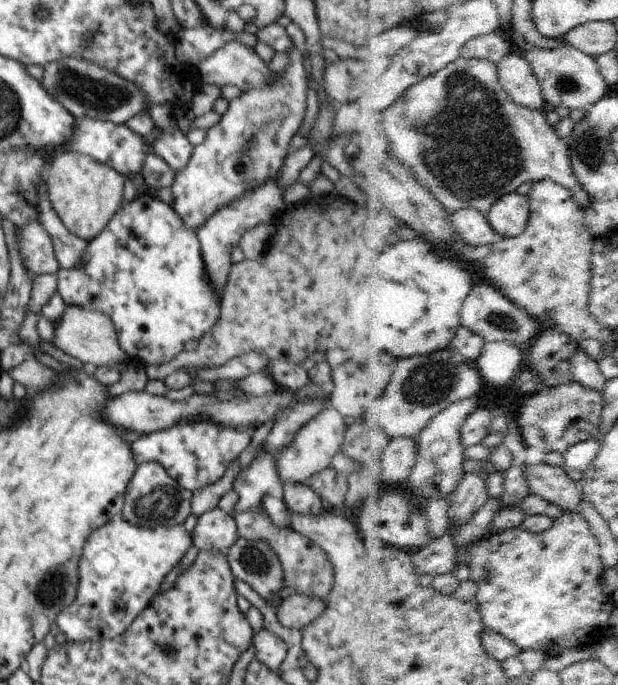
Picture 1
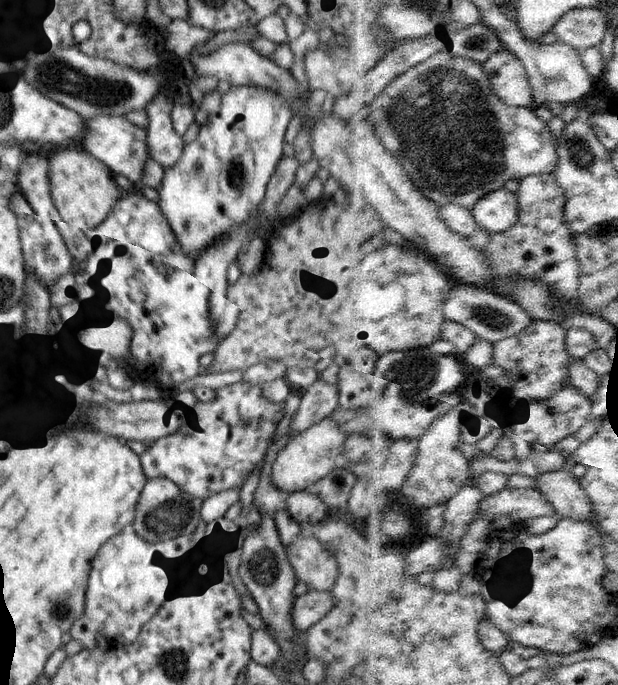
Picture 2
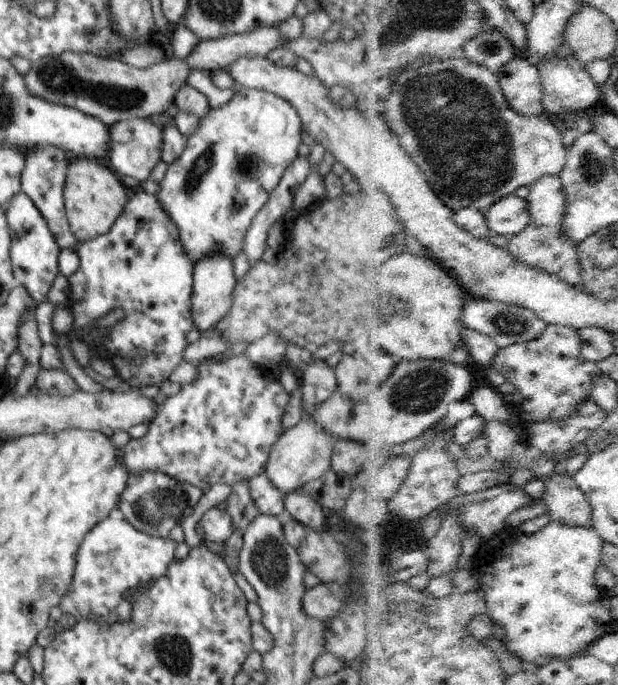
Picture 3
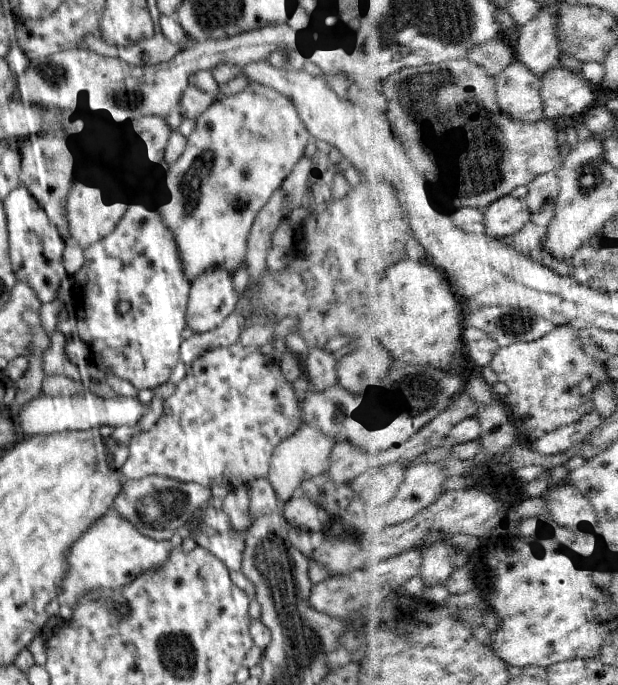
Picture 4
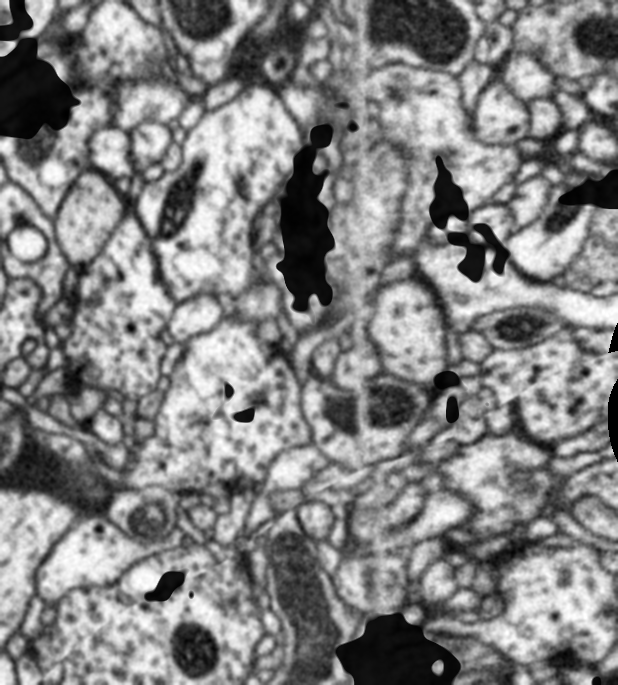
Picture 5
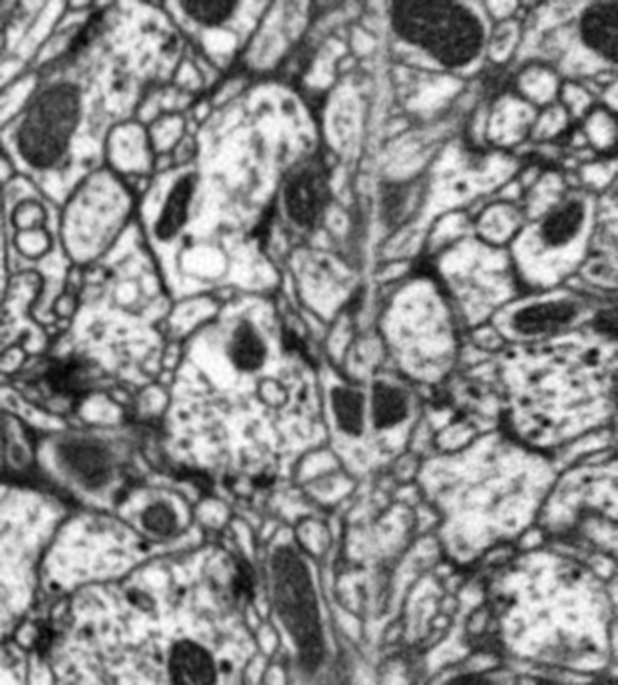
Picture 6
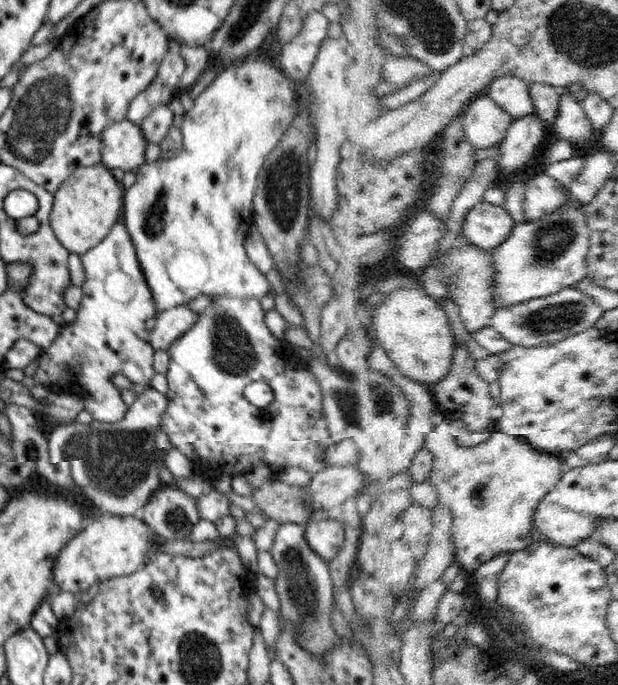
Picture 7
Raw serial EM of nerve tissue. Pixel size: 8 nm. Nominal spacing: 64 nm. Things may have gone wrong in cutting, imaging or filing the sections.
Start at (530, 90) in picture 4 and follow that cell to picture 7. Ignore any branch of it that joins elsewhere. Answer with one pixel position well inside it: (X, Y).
(486, 123)

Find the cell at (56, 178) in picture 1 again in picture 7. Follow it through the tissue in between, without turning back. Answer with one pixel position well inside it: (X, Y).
(88, 204)

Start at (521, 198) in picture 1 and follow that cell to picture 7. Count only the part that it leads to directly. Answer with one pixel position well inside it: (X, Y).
(491, 225)

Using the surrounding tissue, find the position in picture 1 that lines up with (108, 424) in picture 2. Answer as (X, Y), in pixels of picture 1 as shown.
(92, 416)

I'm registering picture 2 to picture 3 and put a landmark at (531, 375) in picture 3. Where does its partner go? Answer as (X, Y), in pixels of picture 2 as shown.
(517, 369)

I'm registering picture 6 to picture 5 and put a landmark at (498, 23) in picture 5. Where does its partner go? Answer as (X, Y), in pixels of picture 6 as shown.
(513, 19)

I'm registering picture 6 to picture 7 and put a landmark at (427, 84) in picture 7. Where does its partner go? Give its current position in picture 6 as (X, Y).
(446, 94)

